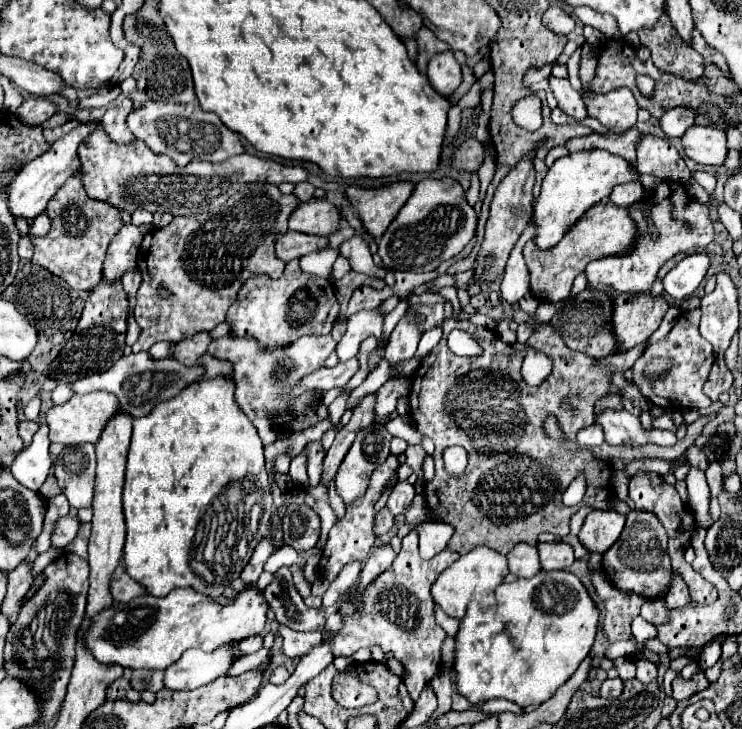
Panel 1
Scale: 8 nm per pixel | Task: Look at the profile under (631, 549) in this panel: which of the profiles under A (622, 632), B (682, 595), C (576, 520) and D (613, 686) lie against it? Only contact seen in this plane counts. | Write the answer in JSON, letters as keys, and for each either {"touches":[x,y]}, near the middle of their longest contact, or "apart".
{"A":{"touches":[616,588]},"B":{"touches":[669,586]},"C":"apart","D":"apart"}

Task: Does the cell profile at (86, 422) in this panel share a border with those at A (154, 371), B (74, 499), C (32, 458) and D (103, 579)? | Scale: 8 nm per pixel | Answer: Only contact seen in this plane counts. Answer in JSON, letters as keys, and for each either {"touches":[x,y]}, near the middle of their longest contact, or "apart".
{"A":{"touches":[102,391]},"B":{"touches":[80,443]},"C":{"touches":[48,432]},"D":{"touches":[105,425]}}

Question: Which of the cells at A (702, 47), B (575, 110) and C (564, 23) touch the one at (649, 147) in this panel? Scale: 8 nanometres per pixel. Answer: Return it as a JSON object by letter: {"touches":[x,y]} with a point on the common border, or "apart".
{"A":"apart","B":"apart","C":"apart"}

